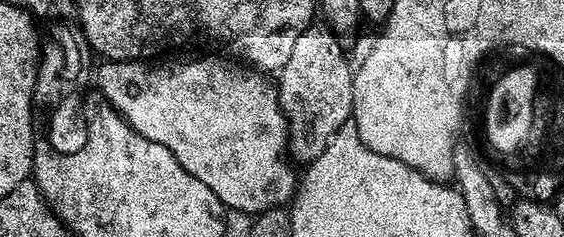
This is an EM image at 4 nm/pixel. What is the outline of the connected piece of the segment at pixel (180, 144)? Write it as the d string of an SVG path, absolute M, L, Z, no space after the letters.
M222 56L210 57L214 58L190 58L187 62L176 63L175 66L170 62L162 61L159 61L157 64L147 64L142 60L137 62L111 62L106 60L101 63L103 66L98 70L98 86L96 86L96 90L97 93L103 94L108 99L111 108L132 129L140 132L140 136L144 136L148 140L156 140L156 144L164 144L164 148L168 148L172 152L172 156L176 156L176 160L180 165L188 172L192 172L192 176L196 176L196 180L200 180L200 184L208 184L208 188L212 188L212 192L216 192L216 196L222 201L223 207L230 209L231 206L232 209L243 210L244 213L250 214L250 216L263 214L266 210L277 210L285 207L295 197L296 174L294 178L293 172L286 170L286 158L288 159L288 127L282 106L278 103L277 85L271 79L269 82L266 79L269 77L257 69L247 68L245 65L239 64L234 60L227 61Z

